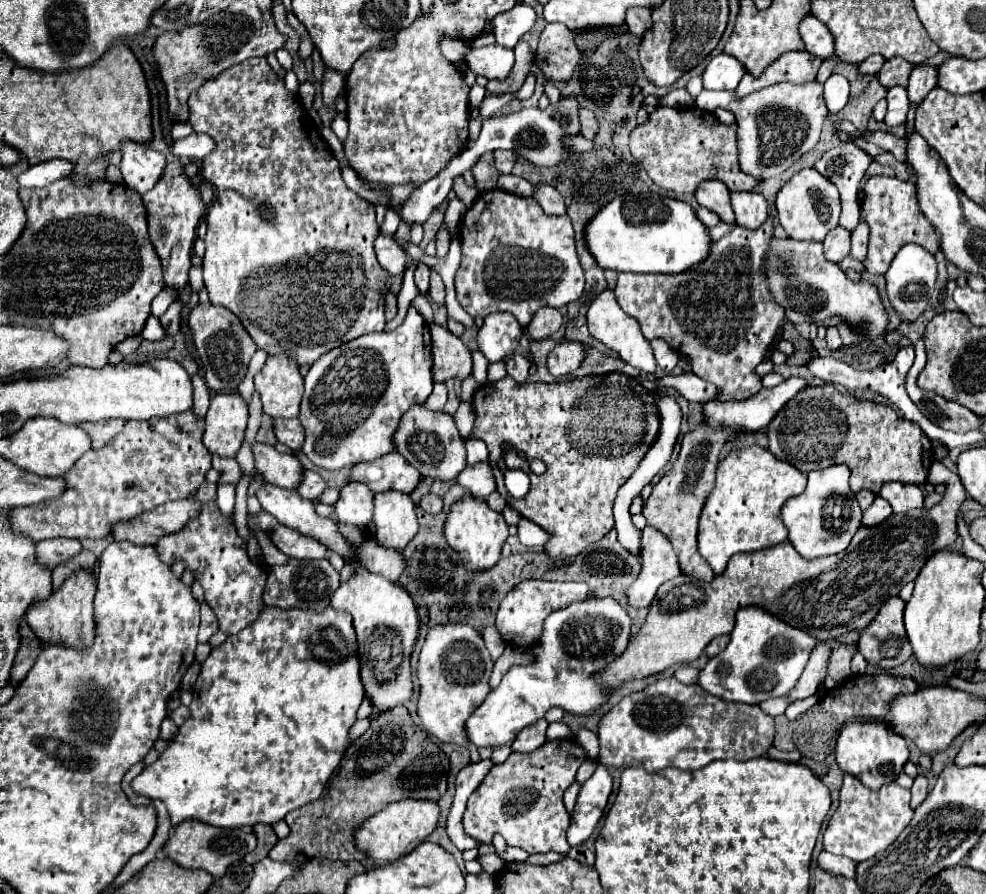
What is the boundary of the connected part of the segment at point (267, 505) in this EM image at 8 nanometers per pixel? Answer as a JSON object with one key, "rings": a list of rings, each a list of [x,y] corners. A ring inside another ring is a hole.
{"rings":[[[262,483],[262,487],[256,491],[256,497],[262,505],[264,511],[268,511],[270,515],[274,515],[282,525],[290,527],[290,529],[296,529],[304,535],[310,535],[314,539],[318,539],[320,543],[324,543],[330,551],[334,553],[340,553],[346,561],[348,561],[348,553],[344,553],[344,535],[338,531],[336,523],[328,517],[318,517],[316,511],[314,511],[314,503],[312,501],[304,501],[296,491],[290,491],[290,489],[282,489],[282,487],[274,487],[270,483]]]}

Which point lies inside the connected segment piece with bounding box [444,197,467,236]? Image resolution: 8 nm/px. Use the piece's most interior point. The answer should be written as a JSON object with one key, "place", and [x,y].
{"place":[456,209]}

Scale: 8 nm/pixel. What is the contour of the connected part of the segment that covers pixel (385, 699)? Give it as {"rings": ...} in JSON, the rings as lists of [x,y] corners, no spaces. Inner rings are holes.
{"rings":[[[358,569],[344,581],[332,595],[332,607],[348,611],[354,619],[358,635],[362,681],[366,695],[372,699],[376,711],[402,705],[412,695],[410,681],[410,653],[418,637],[418,613],[412,597],[398,585],[382,575]]]}

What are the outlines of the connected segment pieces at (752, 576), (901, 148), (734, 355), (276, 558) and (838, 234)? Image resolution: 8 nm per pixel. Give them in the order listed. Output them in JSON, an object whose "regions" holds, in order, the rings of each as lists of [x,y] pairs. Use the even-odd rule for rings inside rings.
{"regions":[[[[952,475],[948,479],[948,489],[944,493],[944,499],[932,507],[932,509],[918,509],[912,513],[906,513],[904,517],[892,515],[884,525],[878,525],[874,529],[860,527],[854,535],[850,547],[836,555],[836,557],[820,557],[820,559],[804,559],[796,549],[792,549],[790,541],[784,541],[772,549],[762,549],[756,553],[738,553],[728,561],[728,567],[722,575],[716,575],[714,581],[704,583],[696,581],[696,577],[678,575],[672,581],[660,585],[656,599],[652,601],[650,613],[646,617],[646,623],[642,629],[630,637],[628,647],[614,657],[604,669],[596,673],[596,681],[602,685],[608,685],[610,689],[618,689],[622,683],[636,681],[636,679],[648,679],[652,675],[660,675],[672,665],[690,663],[700,657],[700,653],[706,649],[706,645],[718,637],[718,635],[730,635],[734,629],[734,615],[740,607],[748,605],[760,605],[766,611],[770,611],[774,617],[810,633],[818,641],[832,641],[852,629],[864,629],[878,613],[880,605],[888,601],[890,597],[898,595],[900,589],[914,581],[920,569],[924,567],[926,559],[940,551],[950,547],[956,541],[956,517],[962,501],[966,499],[966,489],[960,483],[958,477]]],[[[874,131],[874,133],[868,133],[868,135],[864,135],[864,137],[866,137],[868,141],[872,141],[872,143],[876,143],[876,145],[880,145],[882,149],[890,151],[898,161],[906,163],[908,143],[906,143],[904,139],[900,139],[900,137],[892,135],[892,133],[886,133],[886,131]]],[[[768,219],[760,229],[748,231],[744,227],[734,227],[732,233],[712,243],[712,253],[704,265],[692,269],[692,273],[678,274],[636,274],[619,273],[616,299],[620,307],[634,317],[648,341],[662,337],[674,351],[690,357],[692,371],[720,387],[718,399],[748,399],[762,389],[762,381],[754,367],[764,361],[768,345],[774,341],[776,331],[784,321],[784,311],[772,301],[768,293],[768,283],[764,277],[764,253],[772,237],[772,219]]],[[[250,527],[248,528],[253,534],[256,535],[259,541],[259,545],[262,549],[263,558],[266,564],[269,564],[269,566],[274,566],[285,565],[286,563],[288,563],[289,557],[278,550],[265,533],[256,529],[252,529]]],[[[836,227],[824,239],[824,257],[832,263],[840,263],[850,253],[850,233],[842,227]]]]}

